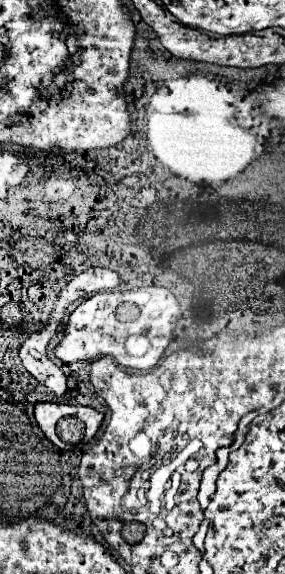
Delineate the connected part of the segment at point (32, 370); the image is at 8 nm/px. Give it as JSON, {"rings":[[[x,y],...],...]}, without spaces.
{"rings":[[[49,322],[39,332],[39,336],[37,332],[31,334],[21,346],[21,360],[31,376],[35,376],[41,384],[45,384],[51,392],[61,397],[67,392],[67,378],[63,370],[47,356],[47,346],[57,334],[57,328],[59,328],[59,322]]]}

